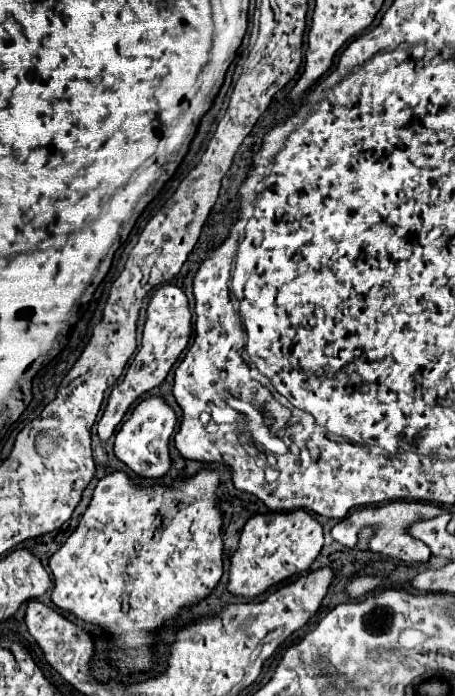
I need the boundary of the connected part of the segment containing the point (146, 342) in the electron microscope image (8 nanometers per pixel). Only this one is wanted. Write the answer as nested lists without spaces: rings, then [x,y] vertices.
[[[175,285],[159,287],[153,293],[151,303],[147,307],[147,321],[145,321],[145,329],[143,329],[141,349],[135,355],[135,359],[131,361],[123,381],[117,387],[113,387],[109,403],[105,407],[105,413],[103,413],[103,417],[97,425],[97,435],[99,435],[101,441],[107,441],[113,435],[115,427],[123,421],[127,409],[141,395],[149,393],[151,389],[159,387],[165,381],[165,377],[171,371],[173,363],[181,357],[181,353],[189,345],[189,339],[191,339],[191,311],[189,311],[189,303],[187,303],[185,293]]]

